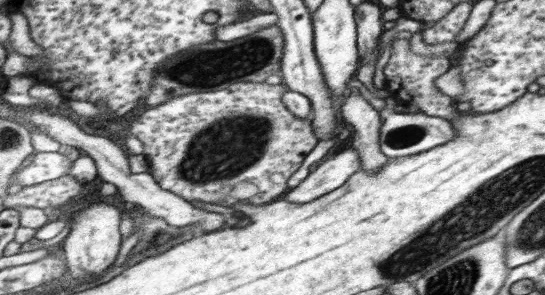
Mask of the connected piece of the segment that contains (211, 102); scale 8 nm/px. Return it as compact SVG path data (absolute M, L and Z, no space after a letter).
M236 81L233 84L226 85L223 90L215 90L213 92L191 92L191 94L183 94L183 96L175 96L169 98L165 102L161 102L159 106L151 106L145 109L142 114L139 114L137 120L131 123L129 134L133 135L143 145L142 155L145 157L148 168L151 170L150 176L159 185L159 188L166 189L175 194L175 196L182 197L185 201L203 202L207 204L214 204L223 207L232 207L236 204L251 204L253 206L270 203L277 196L285 190L285 182L287 178L299 168L299 162L303 160L303 156L315 146L314 132L311 132L312 125L309 122L301 120L301 117L295 116L290 110L286 108L282 100L283 86L281 83L276 85L268 85L265 82L241 82Z

